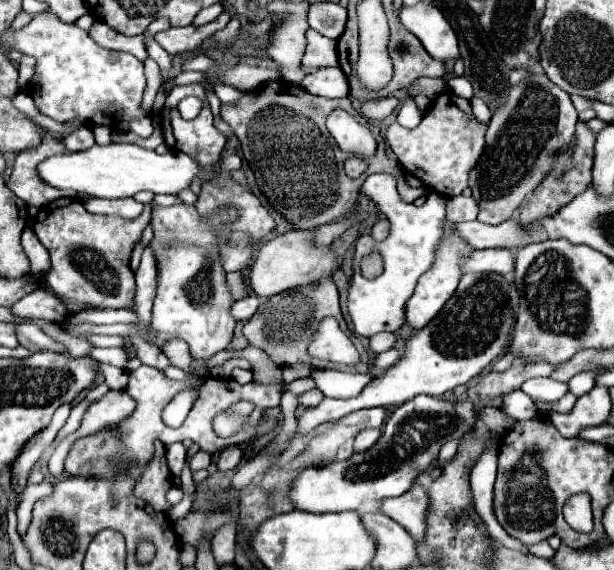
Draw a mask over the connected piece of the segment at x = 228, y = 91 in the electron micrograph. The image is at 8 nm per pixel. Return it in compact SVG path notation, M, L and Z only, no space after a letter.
M218 84L218 86L214 86L214 92L216 92L216 96L220 98L222 104L234 104L234 102L238 102L238 100L244 96L240 90L236 90L236 88L228 86L228 84Z

